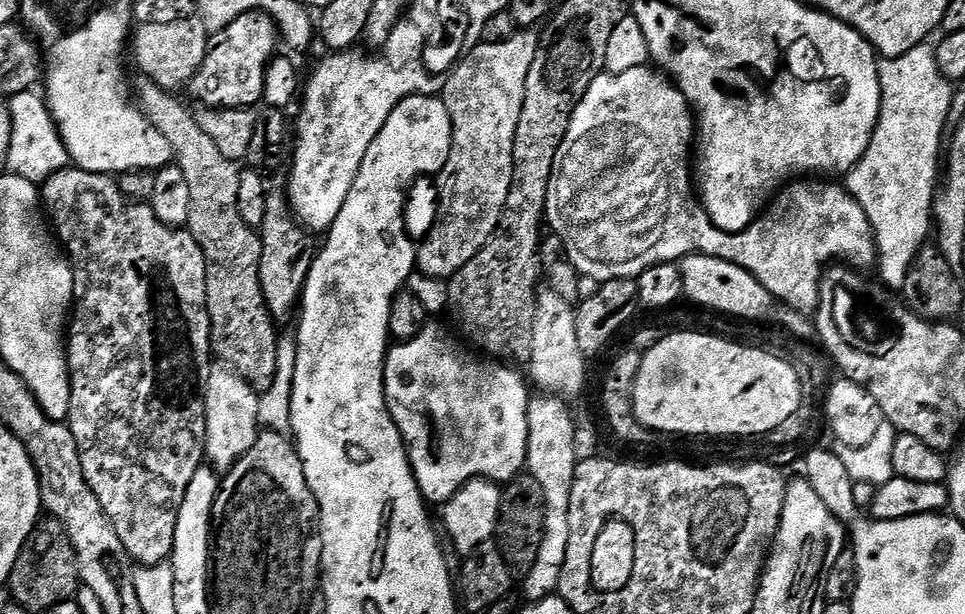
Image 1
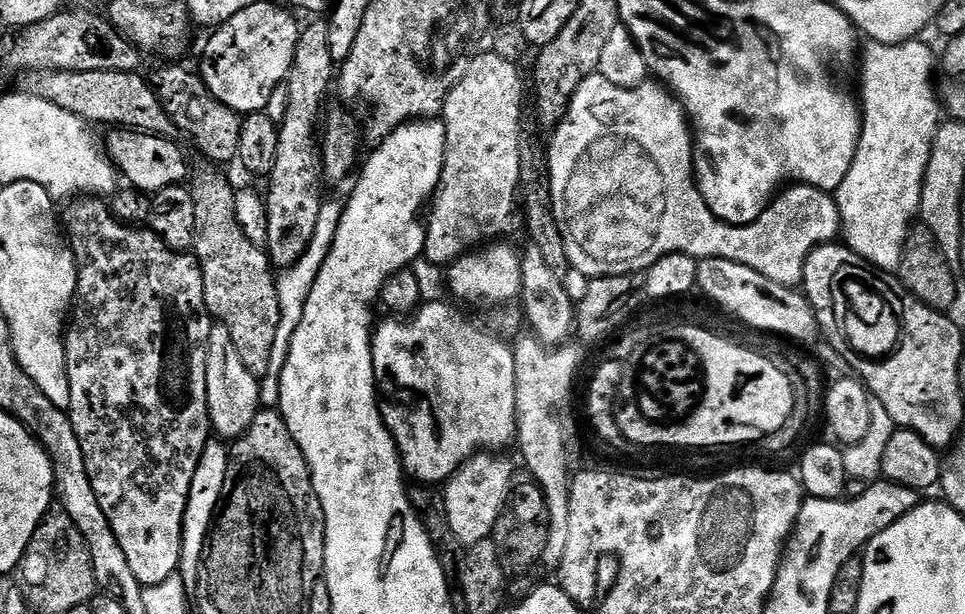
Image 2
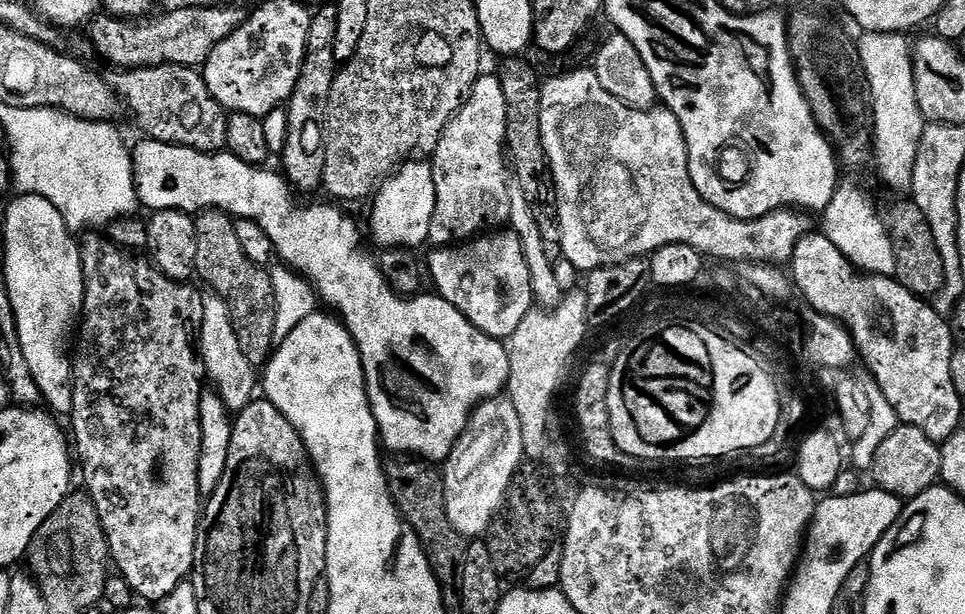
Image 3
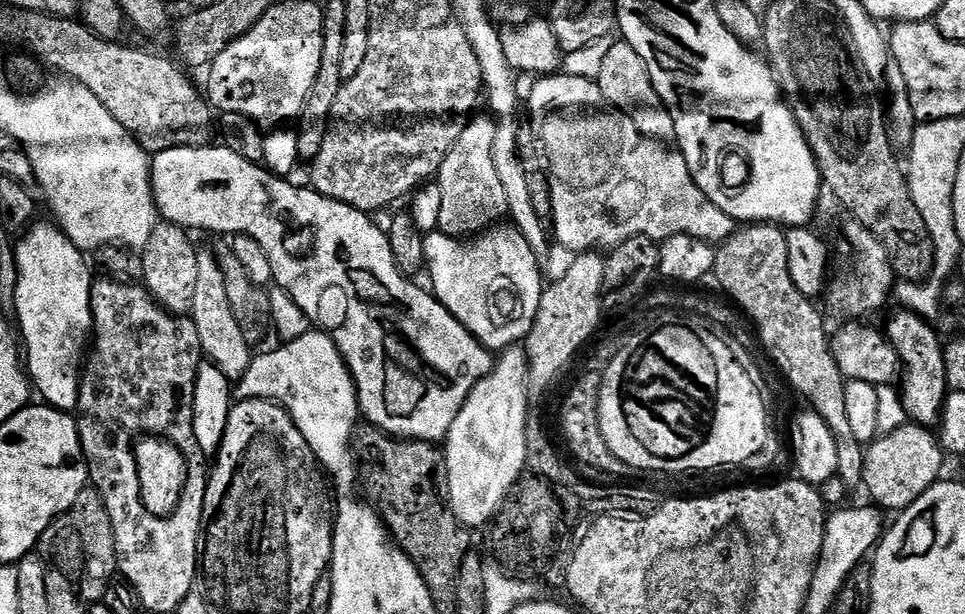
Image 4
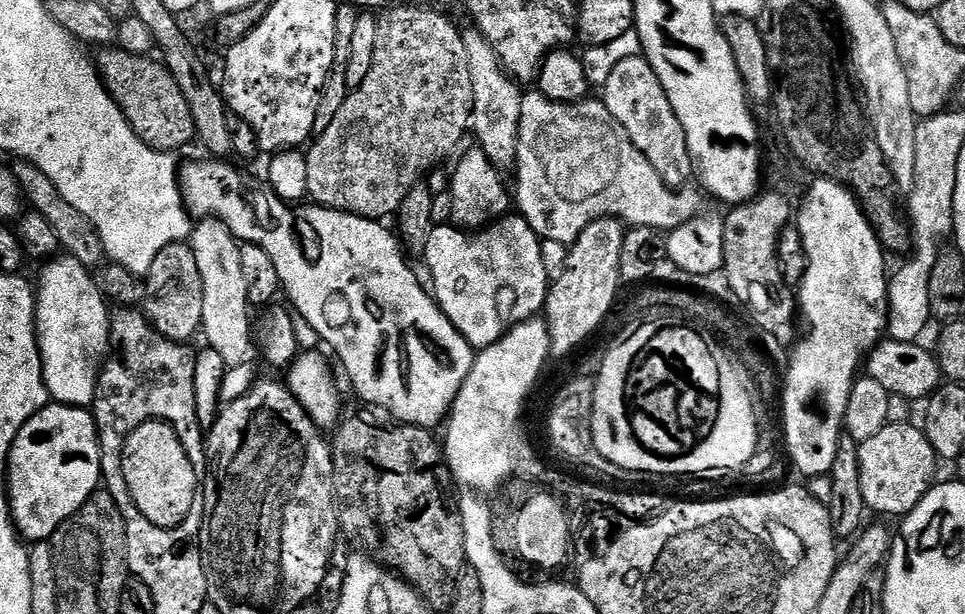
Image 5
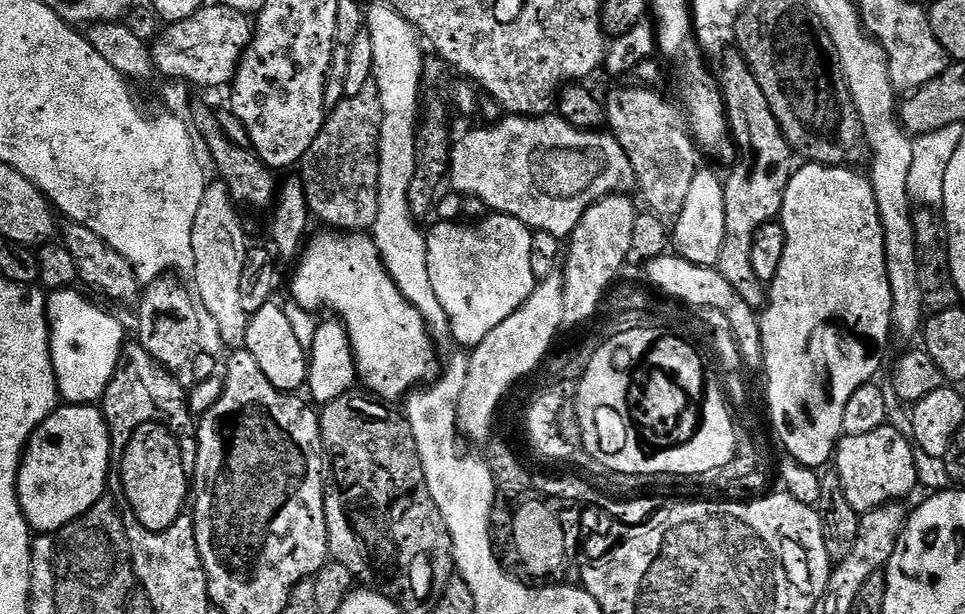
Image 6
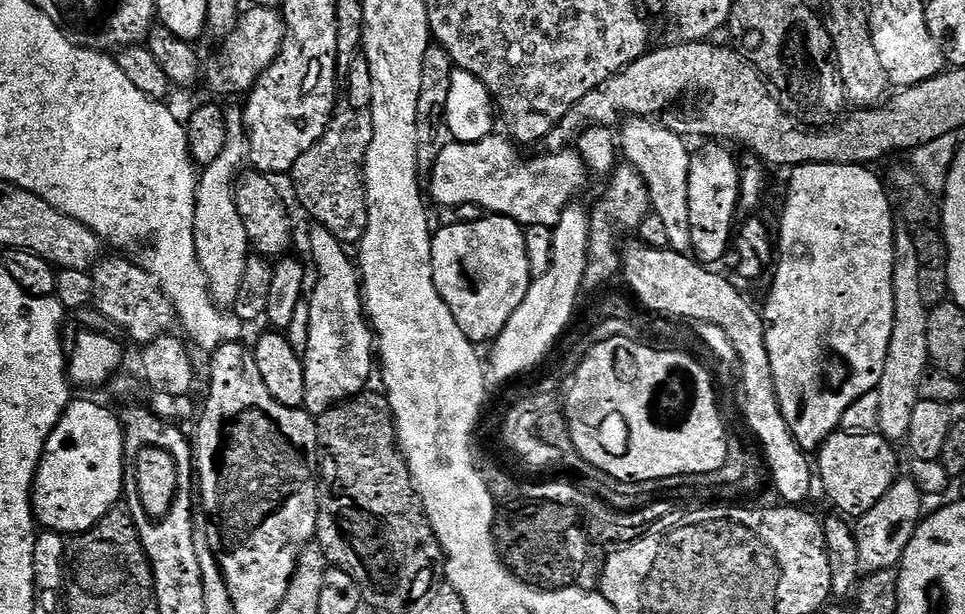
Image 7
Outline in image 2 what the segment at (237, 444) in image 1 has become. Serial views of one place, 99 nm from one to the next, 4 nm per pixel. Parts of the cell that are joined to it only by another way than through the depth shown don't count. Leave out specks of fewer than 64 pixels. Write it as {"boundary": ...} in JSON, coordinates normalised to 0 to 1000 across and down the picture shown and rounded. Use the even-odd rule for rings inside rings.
{"boundary":[[[226,526],[219,529],[220,542],[216,547],[216,575],[210,575],[209,590],[213,596],[213,648],[216,650],[216,689],[219,702],[233,720],[244,720],[252,710],[253,702],[263,687],[266,671],[270,669],[269,621],[255,596],[251,596],[251,583],[247,583],[247,570],[242,564],[242,550],[238,550],[238,537]]]}

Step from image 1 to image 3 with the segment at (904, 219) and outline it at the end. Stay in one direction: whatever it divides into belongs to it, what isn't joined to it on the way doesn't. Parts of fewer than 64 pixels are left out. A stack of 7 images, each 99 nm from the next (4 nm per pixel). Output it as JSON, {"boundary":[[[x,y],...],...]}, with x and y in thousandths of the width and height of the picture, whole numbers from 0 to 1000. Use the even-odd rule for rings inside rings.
{"boundary":[[[932,52],[890,54],[887,80],[899,129],[899,145],[904,155],[906,186],[906,267],[912,272],[912,287],[928,313],[940,314],[947,290],[947,264],[951,257],[951,238],[960,197],[951,173],[947,147],[947,114],[945,112],[946,73],[942,60]],[[867,305],[864,322],[860,329],[860,336],[856,336],[856,342],[852,349],[854,358],[853,383],[860,388],[860,394],[864,394],[864,401],[868,401],[868,407],[873,407],[873,414],[886,430],[892,445],[903,446],[906,450],[923,450],[928,446],[928,410],[924,404],[924,386],[922,383],[921,366],[916,365],[916,358],[912,353],[910,340],[904,334],[904,326],[891,306],[875,306]]]}

